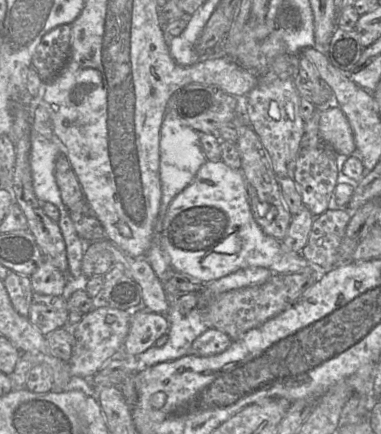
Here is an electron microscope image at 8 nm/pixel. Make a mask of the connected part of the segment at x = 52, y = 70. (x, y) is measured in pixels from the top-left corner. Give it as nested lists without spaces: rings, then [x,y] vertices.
[[[63,24],[46,33],[37,46],[32,66],[44,81],[51,81],[67,65],[71,52],[71,24]]]

